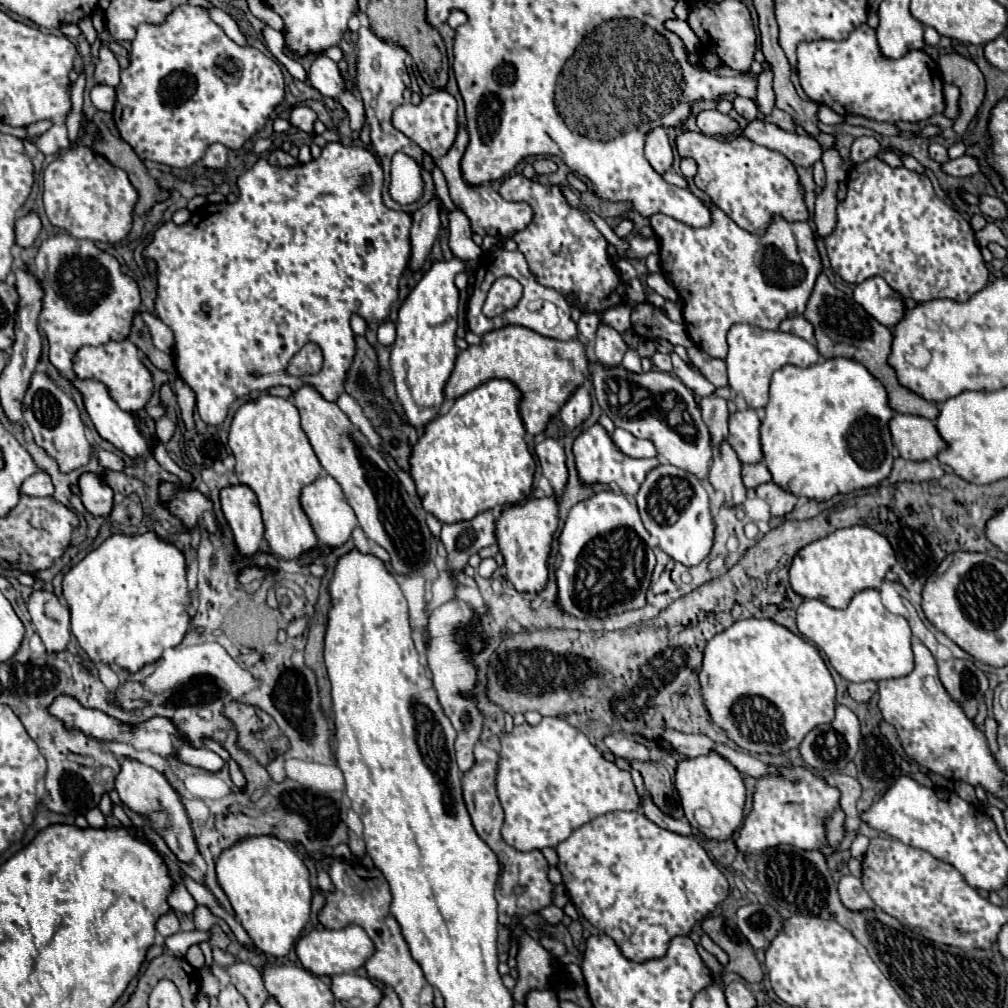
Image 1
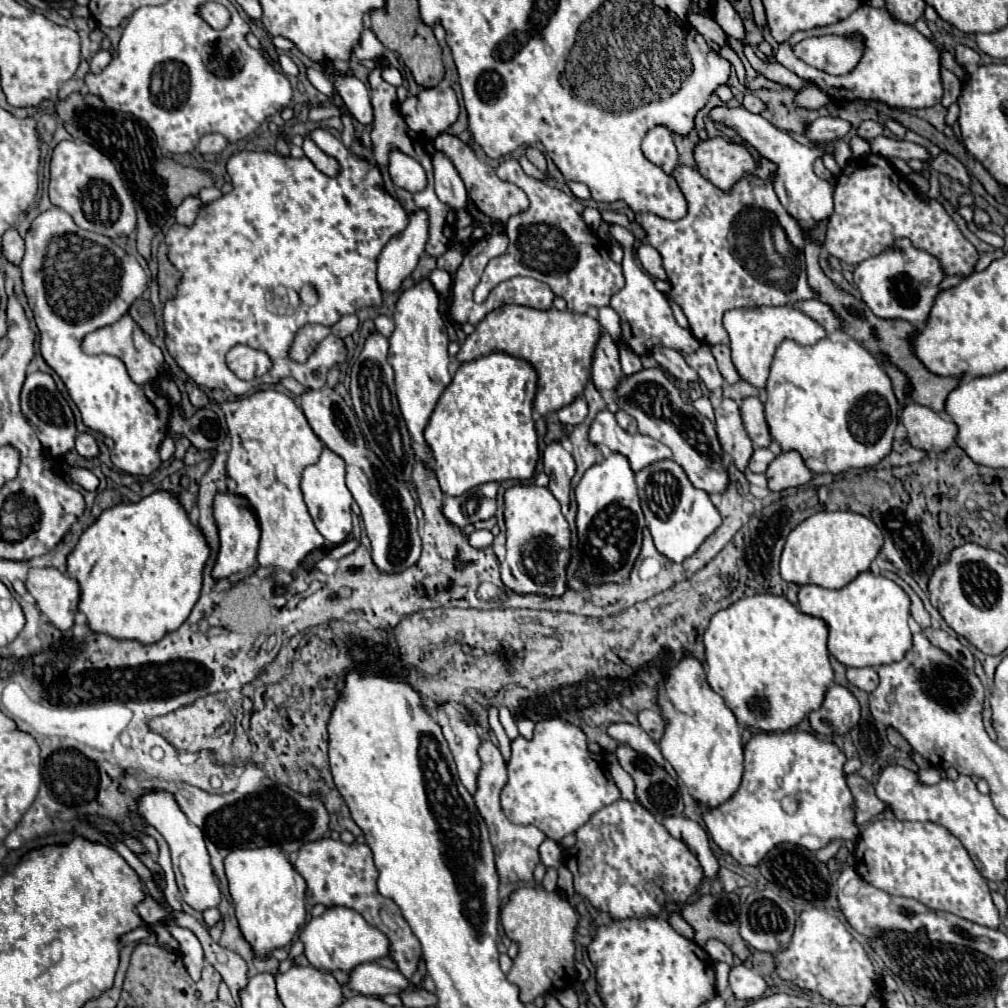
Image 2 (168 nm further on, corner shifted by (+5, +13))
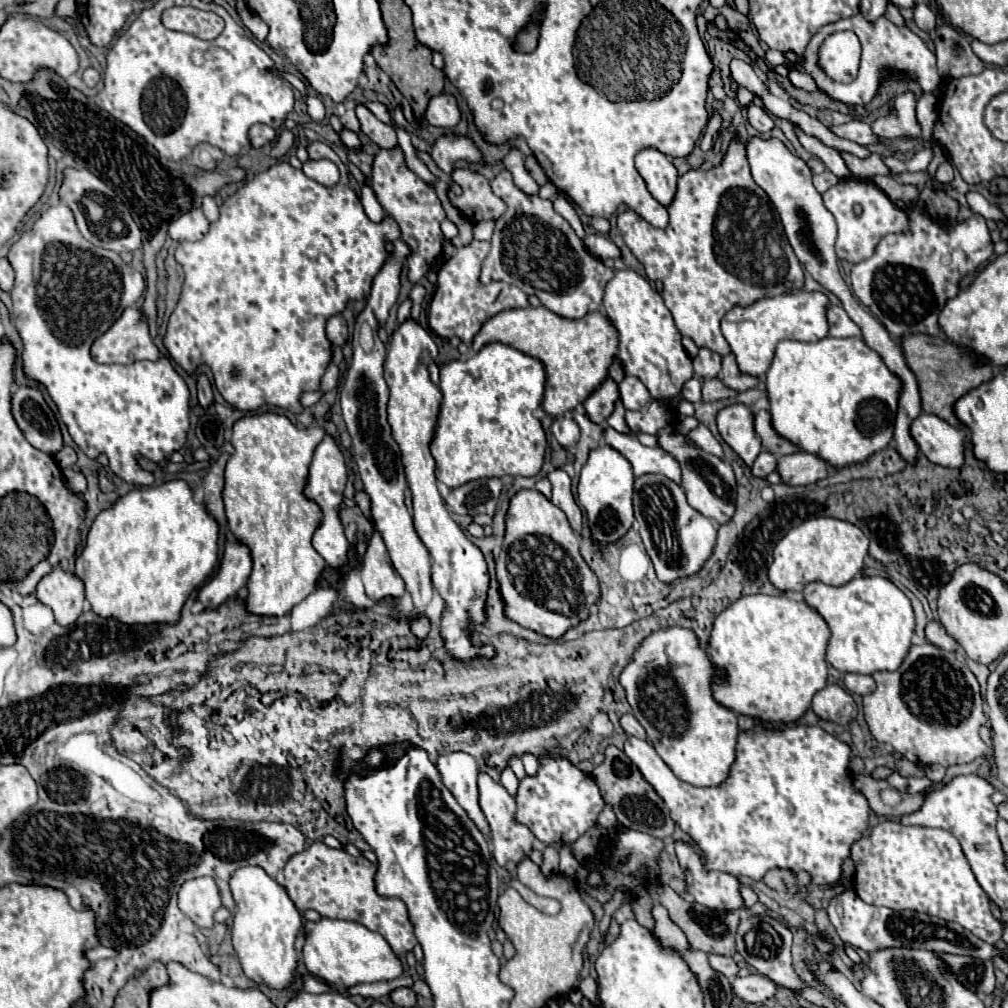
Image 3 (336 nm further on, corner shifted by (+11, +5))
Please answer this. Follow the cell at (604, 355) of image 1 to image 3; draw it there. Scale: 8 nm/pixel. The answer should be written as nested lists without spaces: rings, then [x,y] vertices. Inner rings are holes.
[[[607,376],[591,394],[589,398],[583,402],[589,418],[597,424],[605,422],[607,416],[613,412],[613,406],[615,402],[619,400],[619,388],[617,388],[617,382]]]

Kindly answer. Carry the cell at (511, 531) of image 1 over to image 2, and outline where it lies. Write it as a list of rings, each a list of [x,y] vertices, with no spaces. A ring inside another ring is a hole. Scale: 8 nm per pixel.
[[[517,484],[507,488],[505,526],[507,556],[501,564],[503,584],[515,594],[539,594],[549,598],[563,596],[567,592],[565,572],[571,562],[571,530],[549,488],[539,488],[535,484]]]

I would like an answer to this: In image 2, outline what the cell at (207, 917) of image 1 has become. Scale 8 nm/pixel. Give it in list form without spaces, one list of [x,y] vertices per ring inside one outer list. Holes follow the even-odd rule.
[[[167,792],[145,794],[139,800],[139,812],[167,840],[167,844],[171,848],[177,886],[183,894],[183,900],[199,912],[203,912],[211,906],[219,906],[221,892],[219,892],[219,886],[217,886],[217,880],[215,880],[215,874],[213,874],[213,868],[209,862],[209,852],[205,848],[203,832],[197,826],[189,824],[189,820],[185,818],[185,814],[179,810],[177,802],[173,800],[173,796]]]

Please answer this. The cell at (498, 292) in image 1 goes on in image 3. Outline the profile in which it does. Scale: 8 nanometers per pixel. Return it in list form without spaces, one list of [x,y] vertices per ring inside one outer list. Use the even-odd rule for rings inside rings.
[[[501,170],[491,180],[491,188],[505,200],[507,212],[495,222],[491,252],[483,262],[479,282],[489,284],[501,280],[513,284],[525,294],[537,296],[545,308],[567,320],[577,320],[587,312],[599,310],[613,270],[605,268],[599,258],[587,252],[583,240],[579,240],[567,220],[555,212],[553,202],[537,194],[529,196],[521,192],[509,170]]]

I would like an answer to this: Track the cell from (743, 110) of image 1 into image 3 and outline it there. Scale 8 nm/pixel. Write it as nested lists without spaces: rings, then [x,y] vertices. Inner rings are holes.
[[[749,104],[747,106],[747,120],[749,120],[749,124],[757,130],[757,132],[769,132],[775,124],[773,124],[773,120],[771,120],[771,116],[765,112],[765,108],[761,108],[761,106],[755,106],[755,104]]]

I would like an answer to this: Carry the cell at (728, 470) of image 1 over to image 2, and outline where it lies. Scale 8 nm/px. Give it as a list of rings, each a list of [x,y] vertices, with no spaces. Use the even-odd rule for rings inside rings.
[[[723,398],[715,408],[715,418],[717,418],[717,436],[723,450],[733,458],[739,470],[745,470],[755,448],[743,428],[739,404],[735,400]]]

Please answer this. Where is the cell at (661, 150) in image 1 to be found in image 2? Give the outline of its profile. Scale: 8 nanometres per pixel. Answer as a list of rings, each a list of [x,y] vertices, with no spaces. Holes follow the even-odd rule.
[[[655,126],[651,128],[645,138],[643,138],[643,154],[647,160],[663,168],[667,174],[673,174],[679,158],[677,158],[677,148],[673,144],[673,136],[667,128]]]

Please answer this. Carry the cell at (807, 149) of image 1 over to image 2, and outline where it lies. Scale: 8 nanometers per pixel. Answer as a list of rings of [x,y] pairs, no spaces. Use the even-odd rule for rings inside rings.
[[[817,118],[815,122],[811,122],[811,126],[807,128],[807,138],[811,144],[815,142],[825,142],[825,140],[837,140],[843,138],[851,132],[851,124],[843,118]]]

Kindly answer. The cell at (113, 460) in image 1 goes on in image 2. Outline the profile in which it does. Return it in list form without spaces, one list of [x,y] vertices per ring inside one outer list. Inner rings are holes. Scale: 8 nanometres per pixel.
[[[79,434],[75,440],[75,450],[83,456],[83,458],[93,458],[99,454],[95,438],[91,434]]]

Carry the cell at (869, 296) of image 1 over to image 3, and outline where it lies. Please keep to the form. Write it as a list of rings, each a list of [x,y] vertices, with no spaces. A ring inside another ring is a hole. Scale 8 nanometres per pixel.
[[[909,210],[911,228],[907,234],[887,234],[875,254],[851,270],[851,288],[863,306],[887,328],[891,336],[909,332],[937,336],[937,318],[949,298],[959,292],[963,274],[973,272],[993,256],[993,242],[985,218],[975,214],[965,222],[955,222],[945,230],[921,210]]]

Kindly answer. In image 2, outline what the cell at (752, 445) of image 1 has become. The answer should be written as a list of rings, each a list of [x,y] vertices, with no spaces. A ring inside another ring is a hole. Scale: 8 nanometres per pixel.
[[[745,398],[741,404],[741,416],[755,446],[773,446],[773,438],[763,414],[763,402],[759,398]]]

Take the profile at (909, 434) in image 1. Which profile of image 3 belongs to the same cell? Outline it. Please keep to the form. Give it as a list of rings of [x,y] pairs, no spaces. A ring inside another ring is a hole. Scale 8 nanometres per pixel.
[[[919,414],[911,422],[911,438],[933,464],[959,468],[963,464],[965,432],[933,414]]]

